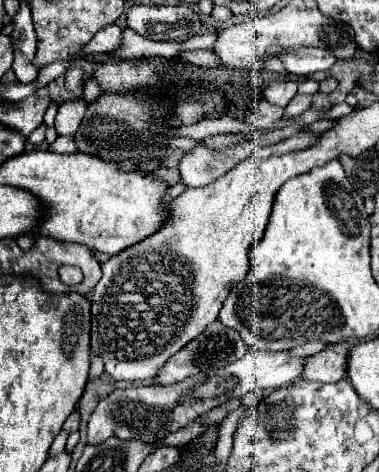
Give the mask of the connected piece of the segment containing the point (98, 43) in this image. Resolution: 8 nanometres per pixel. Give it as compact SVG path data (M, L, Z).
M112 23L110 27L98 31L98 35L94 35L94 39L88 43L88 47L84 47L78 55L74 55L70 59L80 59L86 55L96 55L96 53L110 53L110 51L118 49L120 37L122 37L122 29Z

